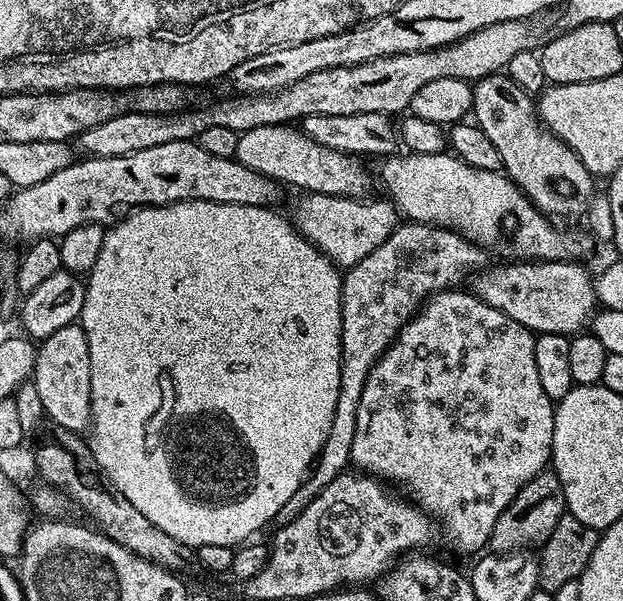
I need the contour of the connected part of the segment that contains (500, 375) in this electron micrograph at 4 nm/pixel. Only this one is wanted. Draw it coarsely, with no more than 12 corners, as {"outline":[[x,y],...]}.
{"outline":[[465,290],[349,459],[480,553],[553,454],[534,333]]}

